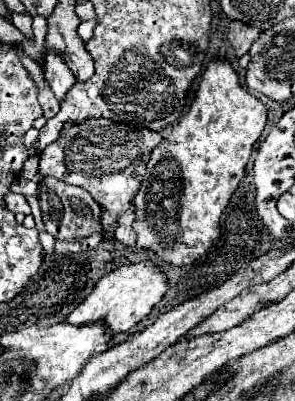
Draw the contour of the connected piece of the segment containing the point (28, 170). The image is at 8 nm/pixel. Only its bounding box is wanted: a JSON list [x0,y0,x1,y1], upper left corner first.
[21,154,39,180]

